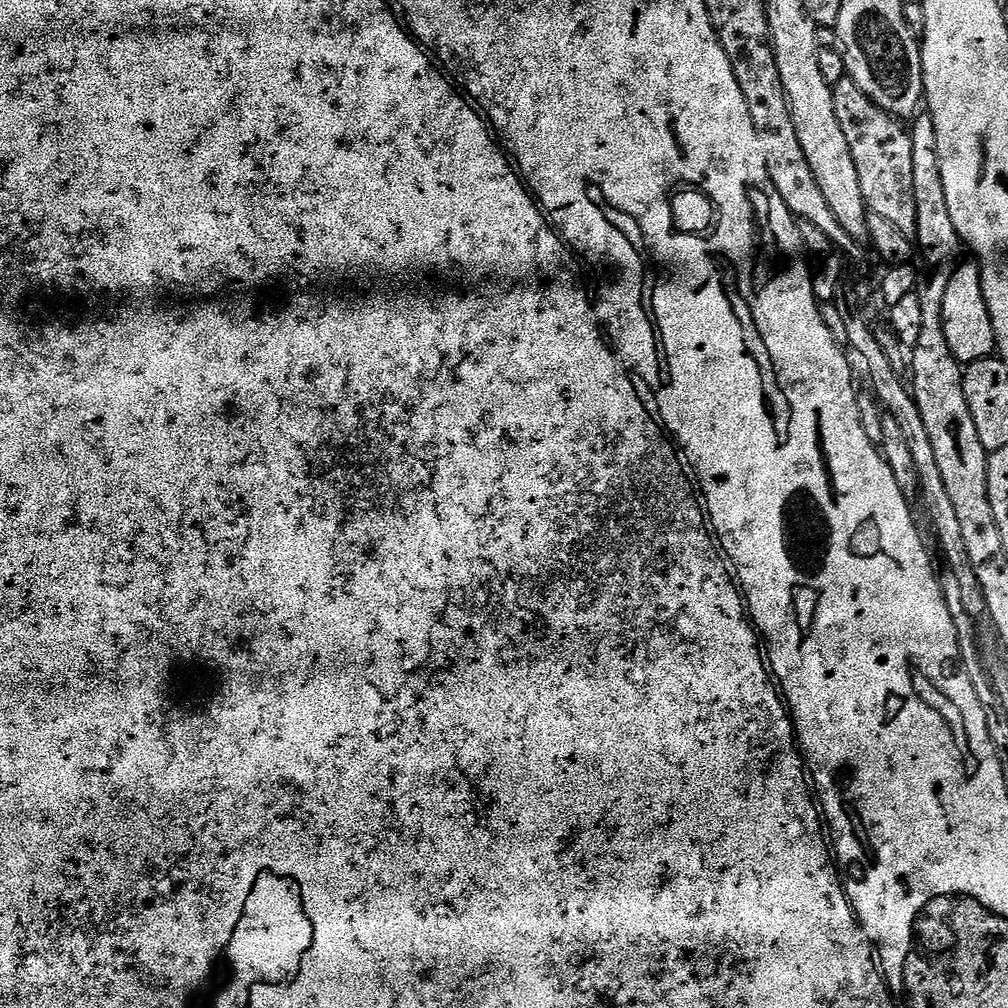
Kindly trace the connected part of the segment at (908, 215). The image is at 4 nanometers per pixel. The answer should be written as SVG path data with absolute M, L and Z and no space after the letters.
M842 79L833 87L834 114L838 117L838 126L842 126L842 135L846 137L846 146L850 146L850 154L854 158L854 170L858 170L858 183L862 186L862 198L871 215L878 218L886 218L893 226L898 226L902 234L909 238L916 235L916 213L914 202L914 157L911 153L911 138L907 127L897 117L884 112L858 86L850 79Z

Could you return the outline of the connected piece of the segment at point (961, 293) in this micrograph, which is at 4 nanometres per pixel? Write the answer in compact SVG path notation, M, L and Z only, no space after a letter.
M960 262L956 265L950 282L946 286L946 298L942 302L946 346L950 346L950 354L954 354L954 358L961 366L989 359L997 351L994 326L990 322L990 310L982 294L981 265L976 262L971 263Z

